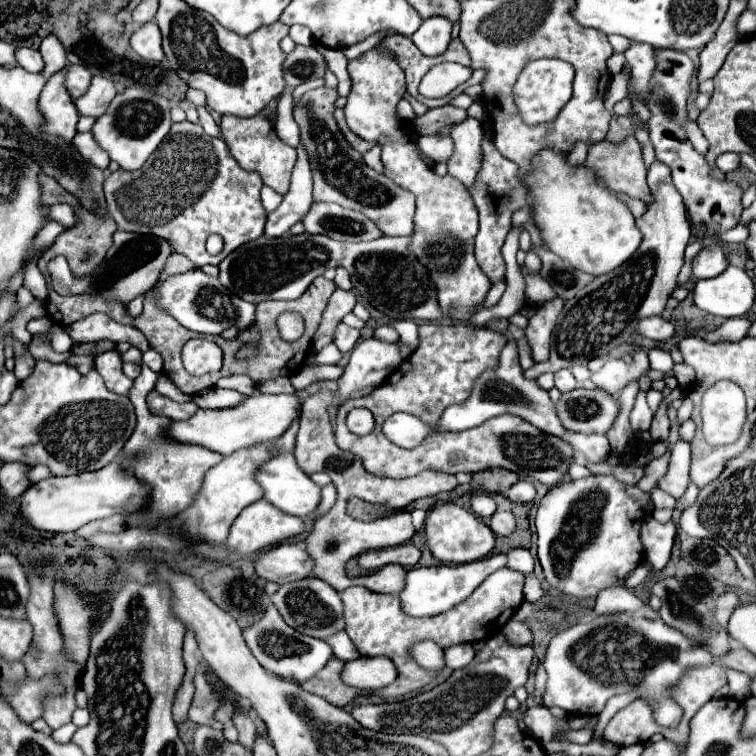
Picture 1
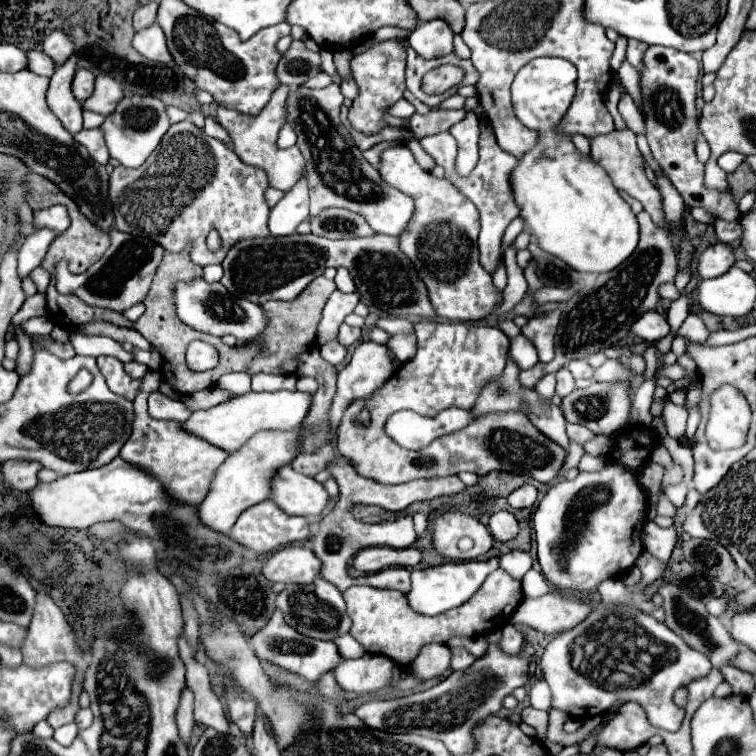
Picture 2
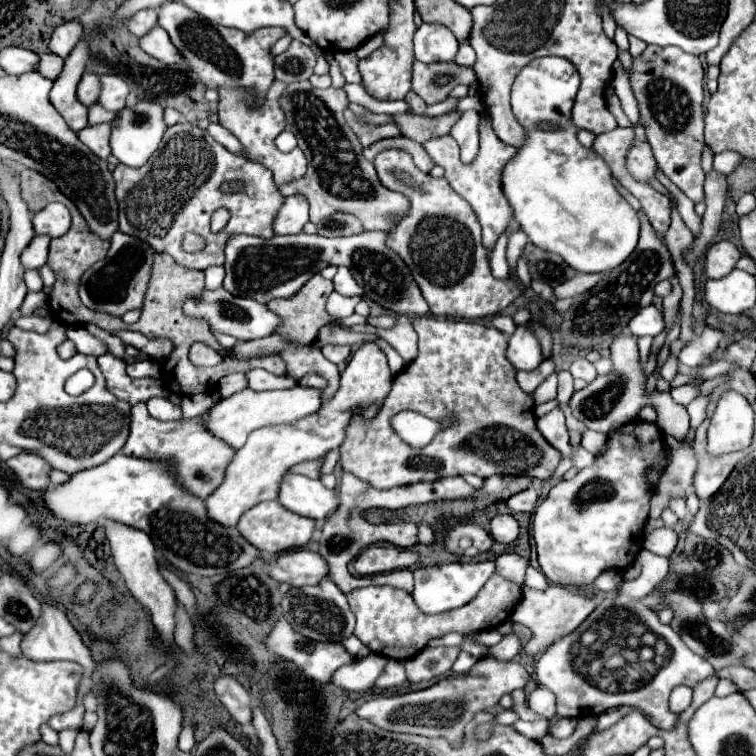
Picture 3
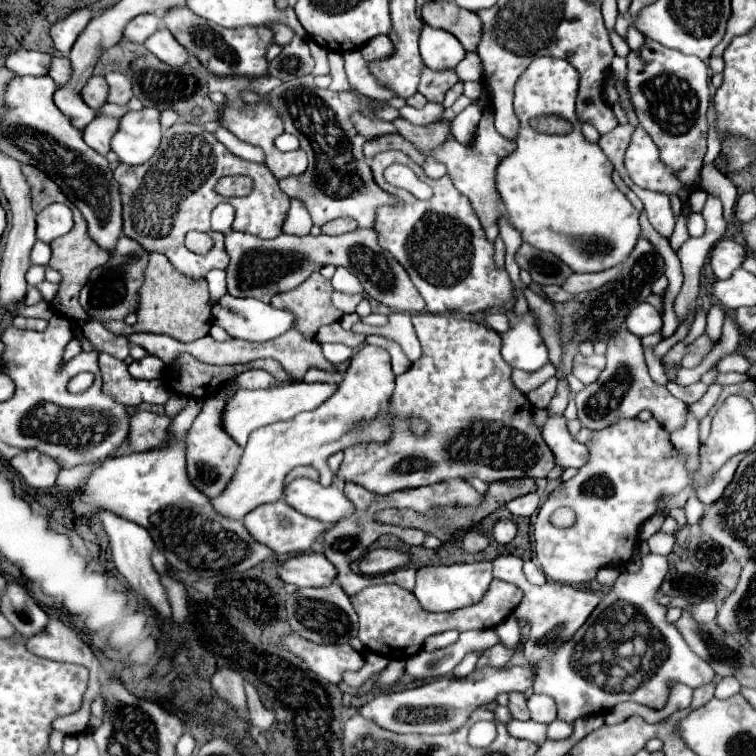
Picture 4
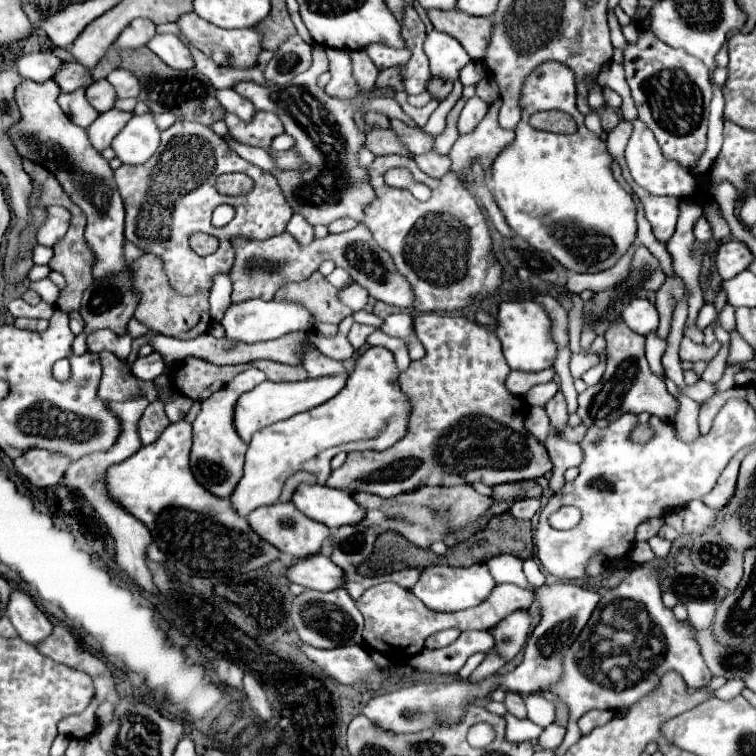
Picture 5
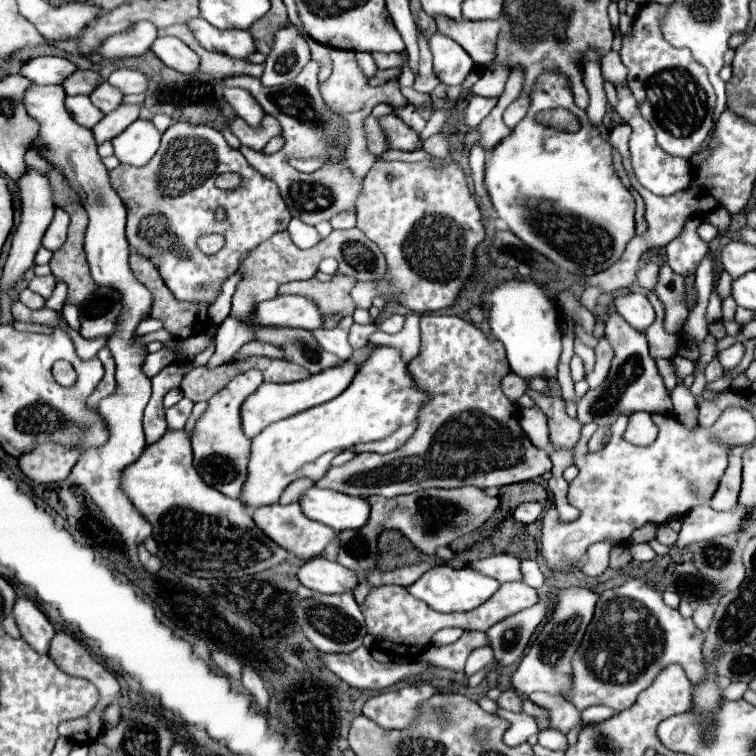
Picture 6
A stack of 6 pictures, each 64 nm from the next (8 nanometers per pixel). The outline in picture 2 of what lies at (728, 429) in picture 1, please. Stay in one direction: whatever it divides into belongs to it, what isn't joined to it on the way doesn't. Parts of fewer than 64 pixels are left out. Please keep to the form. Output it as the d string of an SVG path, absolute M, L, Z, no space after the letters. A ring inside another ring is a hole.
M722 384L710 394L710 418L706 424L708 446L712 450L738 448L746 440L750 426L750 406L732 384Z

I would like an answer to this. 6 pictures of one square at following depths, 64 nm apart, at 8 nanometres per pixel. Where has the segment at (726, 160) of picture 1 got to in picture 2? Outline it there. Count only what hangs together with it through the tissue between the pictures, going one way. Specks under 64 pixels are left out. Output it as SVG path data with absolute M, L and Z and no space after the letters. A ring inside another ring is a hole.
M726 152L718 158L718 166L724 170L724 172L734 172L740 164L742 164L744 156L738 154L738 152Z

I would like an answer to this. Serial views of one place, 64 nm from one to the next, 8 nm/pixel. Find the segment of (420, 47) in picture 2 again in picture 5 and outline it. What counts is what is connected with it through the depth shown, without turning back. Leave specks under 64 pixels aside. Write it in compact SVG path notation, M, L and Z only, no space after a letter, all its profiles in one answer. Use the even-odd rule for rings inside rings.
M432 30L426 34L424 40L424 52L430 60L430 72L432 76L444 78L444 80L458 80L458 70L470 62L470 56L462 48L462 44L438 30Z

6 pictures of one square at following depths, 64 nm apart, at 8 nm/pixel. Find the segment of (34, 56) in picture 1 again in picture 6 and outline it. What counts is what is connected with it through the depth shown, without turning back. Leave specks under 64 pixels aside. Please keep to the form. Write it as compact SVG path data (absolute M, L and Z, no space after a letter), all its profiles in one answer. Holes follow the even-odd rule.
M76 70L72 72L72 76L68 76L68 80L64 80L62 86L68 96L74 96L74 94L90 94L100 82L102 78L98 76L98 72Z

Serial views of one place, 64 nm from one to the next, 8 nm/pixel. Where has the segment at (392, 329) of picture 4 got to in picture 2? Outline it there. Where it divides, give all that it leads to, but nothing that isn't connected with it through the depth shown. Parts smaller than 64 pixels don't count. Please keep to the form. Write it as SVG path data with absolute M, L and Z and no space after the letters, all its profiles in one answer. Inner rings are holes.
M396 334L388 340L388 348L394 352L394 356L400 362L408 362L417 351L417 340L414 336L404 336L404 334Z

